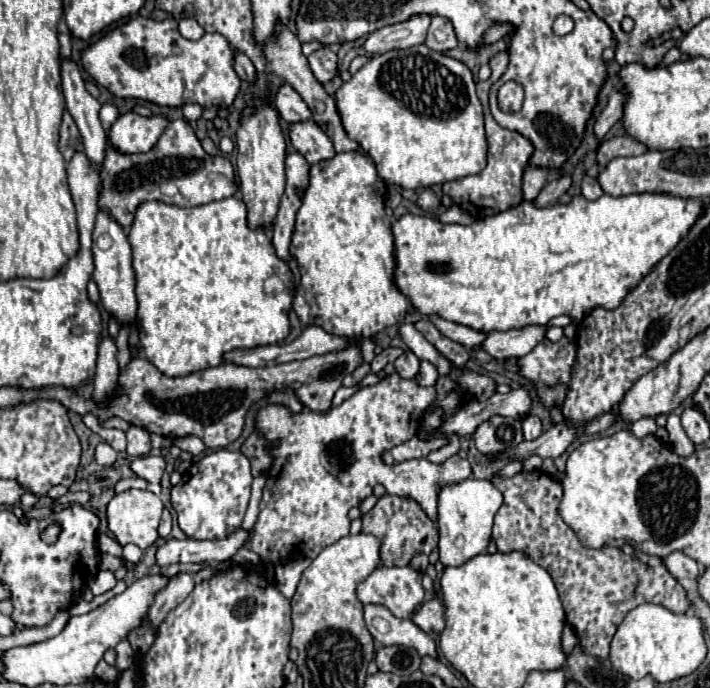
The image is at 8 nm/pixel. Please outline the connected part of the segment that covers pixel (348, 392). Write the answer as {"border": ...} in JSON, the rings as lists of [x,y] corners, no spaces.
{"border":[[[354,385],[352,387],[340,387],[340,391],[335,393],[332,400],[332,407],[340,405],[343,401],[351,397],[358,389],[361,387],[358,385]]]}

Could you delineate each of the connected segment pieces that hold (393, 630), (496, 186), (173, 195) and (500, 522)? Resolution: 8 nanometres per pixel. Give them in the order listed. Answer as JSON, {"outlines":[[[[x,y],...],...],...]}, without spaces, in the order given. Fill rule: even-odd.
{"outlines":[[[[364,605],[364,621],[372,637],[382,645],[414,647],[422,657],[438,657],[436,645],[428,633],[416,627],[410,619],[398,619],[382,605]]],[[[506,53],[494,55],[490,59],[490,69],[492,69],[494,77],[490,77],[488,81],[476,85],[478,99],[480,99],[480,103],[484,107],[484,123],[486,123],[486,141],[488,141],[488,163],[486,163],[486,167],[476,175],[468,175],[464,179],[454,179],[454,181],[442,185],[444,193],[448,193],[452,197],[452,201],[456,205],[460,205],[462,209],[466,209],[474,219],[482,219],[482,217],[488,217],[488,215],[502,213],[508,207],[516,207],[522,201],[522,189],[520,189],[522,173],[524,173],[524,167],[528,165],[528,159],[530,159],[530,155],[534,151],[532,143],[528,139],[524,139],[520,133],[506,131],[504,127],[500,127],[494,121],[494,117],[492,117],[490,109],[488,109],[490,85],[502,77],[506,67],[508,67],[508,55]]],[[[186,119],[172,121],[148,153],[120,153],[108,143],[104,151],[104,165],[100,169],[100,187],[98,209],[110,213],[124,231],[130,229],[134,211],[144,201],[156,199],[178,207],[196,207],[232,197],[238,191],[232,163],[222,155],[208,155]]],[[[536,469],[530,473],[520,471],[514,477],[494,475],[492,485],[496,485],[496,489],[504,495],[504,503],[494,517],[494,529],[492,529],[492,537],[498,545],[498,551],[528,553],[534,563],[538,563],[540,567],[544,567],[550,573],[550,577],[556,583],[558,595],[562,599],[566,621],[578,635],[578,645],[584,653],[588,653],[596,659],[606,659],[610,641],[612,641],[618,625],[628,615],[628,611],[632,611],[634,607],[638,607],[642,603],[658,603],[674,613],[692,611],[692,601],[688,599],[686,589],[668,573],[668,569],[664,565],[648,567],[638,557],[624,555],[620,549],[610,547],[610,545],[604,545],[604,549],[588,549],[586,545],[582,545],[580,539],[576,537],[576,533],[558,515],[560,497],[564,491],[562,491],[562,483],[558,479],[554,479],[552,475],[544,473],[542,469]]]]}

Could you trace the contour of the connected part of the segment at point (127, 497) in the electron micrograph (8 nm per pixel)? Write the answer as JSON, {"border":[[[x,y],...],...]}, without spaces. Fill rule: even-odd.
{"border":[[[128,489],[108,503],[108,527],[120,545],[134,543],[142,551],[158,539],[162,501],[152,491]]]}

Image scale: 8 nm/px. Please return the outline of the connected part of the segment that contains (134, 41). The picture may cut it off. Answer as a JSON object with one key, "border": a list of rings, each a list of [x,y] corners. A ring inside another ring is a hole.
{"border":[[[144,17],[130,19],[82,53],[82,65],[90,77],[116,97],[144,99],[168,107],[186,103],[230,107],[240,89],[240,77],[232,61],[234,49],[220,33],[204,33],[202,39],[188,41],[178,33],[176,19],[154,21]]]}

